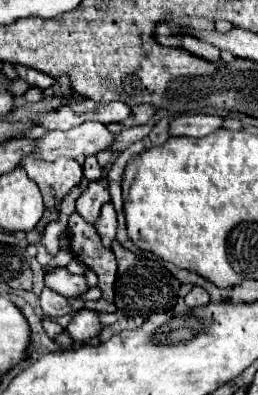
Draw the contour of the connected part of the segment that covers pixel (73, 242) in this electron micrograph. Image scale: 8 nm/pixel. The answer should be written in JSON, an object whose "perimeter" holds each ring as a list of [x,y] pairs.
{"perimeter":[[[74,211],[66,225],[70,253],[88,269],[98,275],[98,289],[102,297],[114,301],[114,281],[116,281],[116,257],[112,249],[106,249],[96,233],[96,229],[84,221],[78,211]]]}

